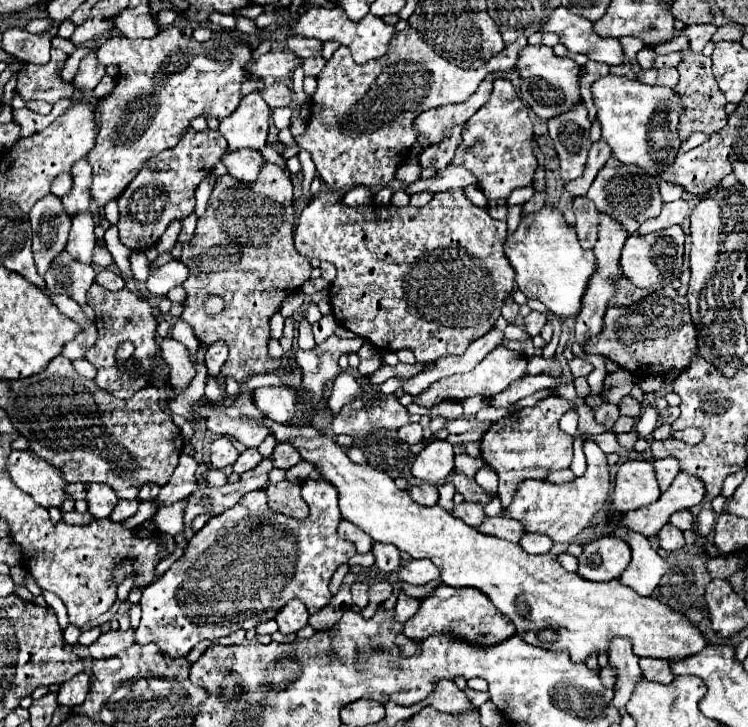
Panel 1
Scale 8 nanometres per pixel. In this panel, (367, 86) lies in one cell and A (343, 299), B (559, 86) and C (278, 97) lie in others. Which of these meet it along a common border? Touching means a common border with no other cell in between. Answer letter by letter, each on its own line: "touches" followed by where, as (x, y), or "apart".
A: touches (332, 188)
B: touches (519, 55)
C: apart

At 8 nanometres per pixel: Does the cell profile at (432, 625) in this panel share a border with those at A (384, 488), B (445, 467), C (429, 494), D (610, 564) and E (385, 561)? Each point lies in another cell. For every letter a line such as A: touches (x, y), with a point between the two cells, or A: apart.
A: touches (489, 600)
B: apart
C: apart
D: apart
E: apart

